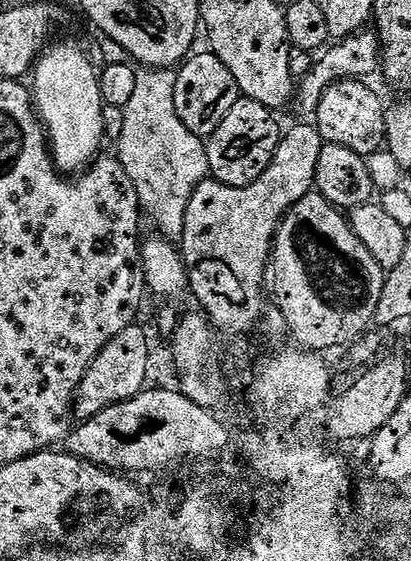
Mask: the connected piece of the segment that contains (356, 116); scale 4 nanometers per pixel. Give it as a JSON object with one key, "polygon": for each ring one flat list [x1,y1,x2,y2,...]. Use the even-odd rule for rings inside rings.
{"polygon":[[359,78,337,80,324,92,315,113,315,123,326,143,347,145,363,157,382,149,386,143,386,105,366,81]]}

